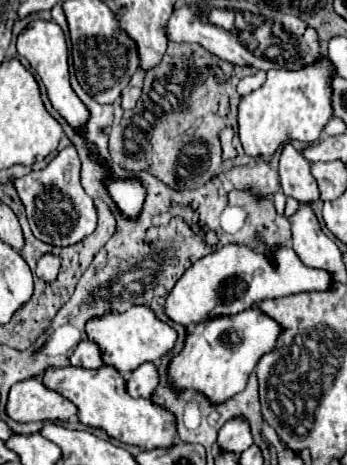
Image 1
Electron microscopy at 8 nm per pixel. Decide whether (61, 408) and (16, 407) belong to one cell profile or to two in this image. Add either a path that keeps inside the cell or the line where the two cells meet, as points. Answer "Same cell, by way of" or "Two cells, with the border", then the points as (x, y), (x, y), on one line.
Same cell, by way of (12, 413)

